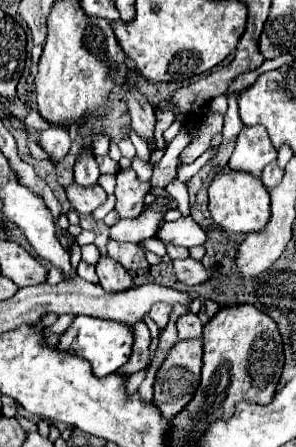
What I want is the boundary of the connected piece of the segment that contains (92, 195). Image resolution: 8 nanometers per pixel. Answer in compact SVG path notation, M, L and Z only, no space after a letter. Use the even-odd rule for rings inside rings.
M72 184L66 188L68 200L72 202L72 208L78 214L92 214L98 206L102 206L108 198L108 194L104 192L102 186L90 186L90 188L82 188L78 184Z

